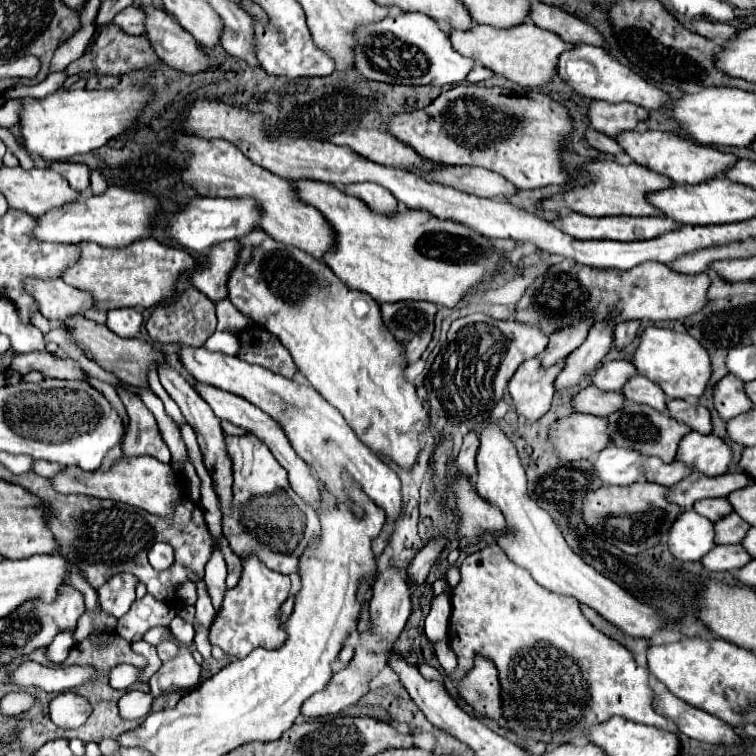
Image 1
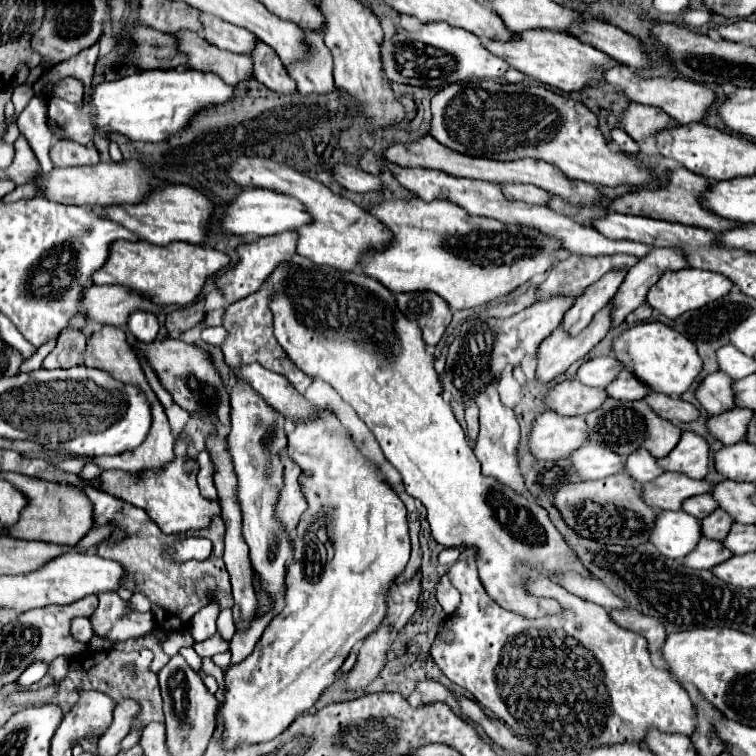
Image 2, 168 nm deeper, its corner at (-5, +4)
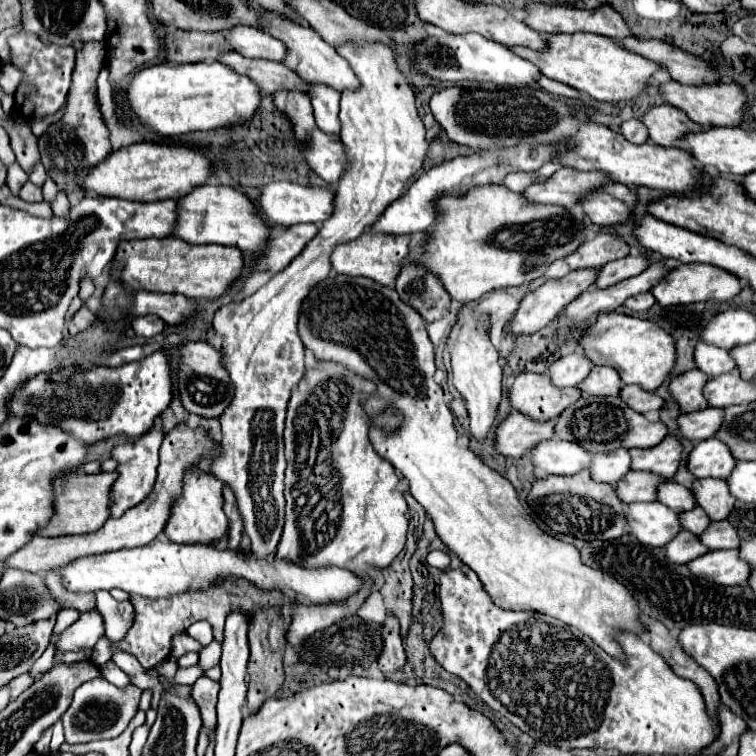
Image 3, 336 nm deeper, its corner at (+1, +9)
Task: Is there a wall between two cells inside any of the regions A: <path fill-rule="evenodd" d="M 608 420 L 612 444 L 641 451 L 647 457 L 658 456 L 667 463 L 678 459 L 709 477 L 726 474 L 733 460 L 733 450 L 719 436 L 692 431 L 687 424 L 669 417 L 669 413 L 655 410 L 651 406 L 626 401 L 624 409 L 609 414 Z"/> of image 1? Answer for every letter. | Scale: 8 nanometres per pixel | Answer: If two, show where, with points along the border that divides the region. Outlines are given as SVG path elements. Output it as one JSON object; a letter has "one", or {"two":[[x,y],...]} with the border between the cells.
{"A":{"two":[[692,431],[679,442],[678,458]]}}

